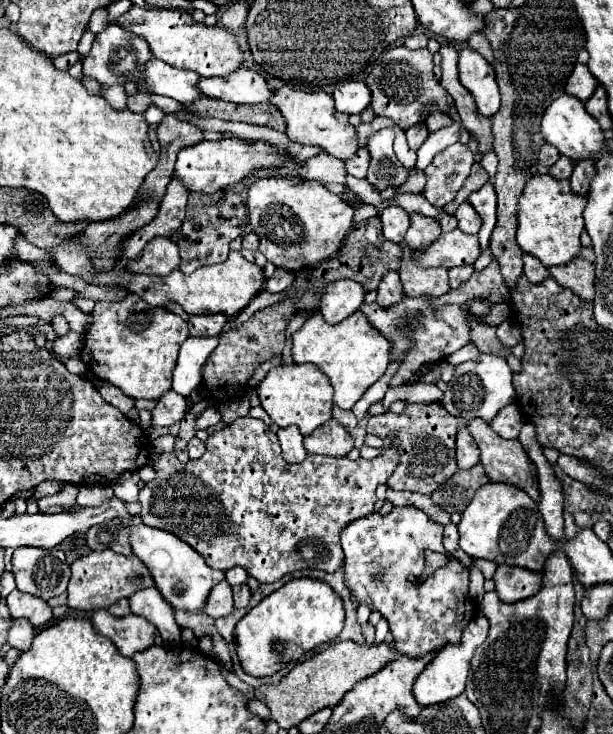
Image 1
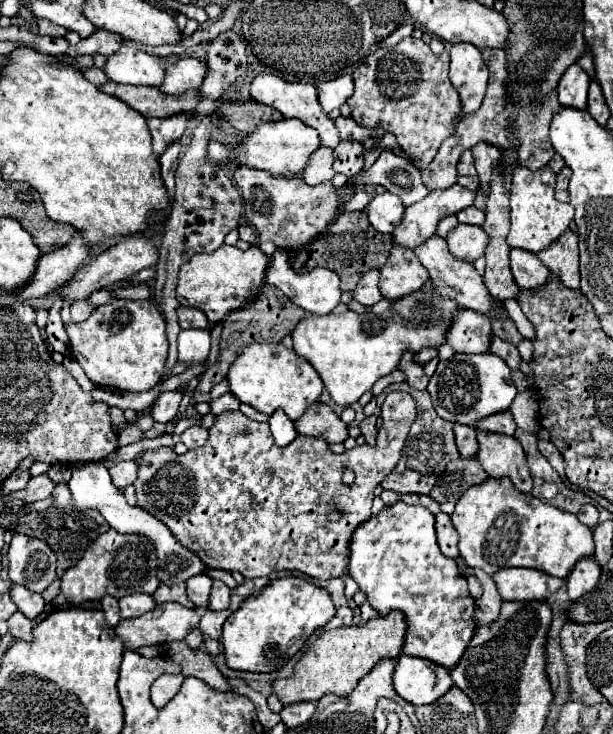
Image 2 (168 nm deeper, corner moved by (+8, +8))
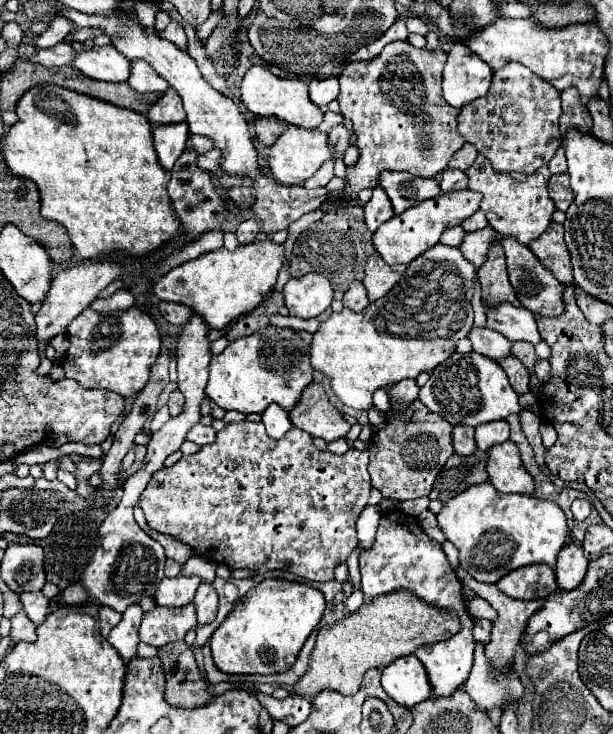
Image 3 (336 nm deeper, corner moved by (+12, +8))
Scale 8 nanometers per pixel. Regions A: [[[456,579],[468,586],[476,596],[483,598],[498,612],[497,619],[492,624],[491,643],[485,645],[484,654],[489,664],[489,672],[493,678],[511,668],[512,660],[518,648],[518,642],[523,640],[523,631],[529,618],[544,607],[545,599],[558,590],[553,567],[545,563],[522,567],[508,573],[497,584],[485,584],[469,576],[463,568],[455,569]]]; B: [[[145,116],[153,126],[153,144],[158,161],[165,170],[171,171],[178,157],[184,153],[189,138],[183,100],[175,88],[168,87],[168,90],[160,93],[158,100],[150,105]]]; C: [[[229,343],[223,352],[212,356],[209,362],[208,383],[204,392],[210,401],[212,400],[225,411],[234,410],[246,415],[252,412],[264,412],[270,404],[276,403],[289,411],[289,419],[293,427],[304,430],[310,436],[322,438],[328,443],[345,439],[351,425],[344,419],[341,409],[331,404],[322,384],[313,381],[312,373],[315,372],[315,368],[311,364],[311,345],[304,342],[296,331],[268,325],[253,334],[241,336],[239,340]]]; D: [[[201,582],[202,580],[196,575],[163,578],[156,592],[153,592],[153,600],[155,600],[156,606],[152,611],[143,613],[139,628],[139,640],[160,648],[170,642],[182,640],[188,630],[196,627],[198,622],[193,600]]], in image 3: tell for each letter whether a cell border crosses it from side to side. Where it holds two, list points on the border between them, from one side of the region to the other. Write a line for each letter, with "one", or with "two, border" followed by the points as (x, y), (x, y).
A: two, border (497, 584), (496, 586), (508, 596), (519, 599), (544, 599)
B: two, border (184, 121), (162, 123), (153, 127)
C: two, border (312, 381), (301, 390), (297, 401), (288, 410)
D: two, border (192, 603), (185, 603), (179, 606), (156, 606)

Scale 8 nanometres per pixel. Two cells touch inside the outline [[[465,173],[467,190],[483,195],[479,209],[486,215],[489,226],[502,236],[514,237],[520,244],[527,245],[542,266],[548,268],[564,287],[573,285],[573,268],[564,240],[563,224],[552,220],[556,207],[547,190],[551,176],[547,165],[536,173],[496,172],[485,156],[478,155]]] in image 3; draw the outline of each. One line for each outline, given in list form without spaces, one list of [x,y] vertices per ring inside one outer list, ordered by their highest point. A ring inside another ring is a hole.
[[[478,155],[465,173],[468,181],[467,190],[479,192],[480,195],[483,195],[479,209],[486,215],[489,226],[502,236],[514,237],[515,240],[520,241],[520,244],[528,245],[532,240],[536,240],[536,237],[540,237],[553,221],[552,214],[555,212],[556,207],[547,190],[551,176],[547,165],[539,168],[536,173],[496,172],[496,170],[492,169],[491,163],[485,156]]]
[[[552,221],[540,237],[527,246],[564,287],[573,285],[573,268],[564,240],[563,224]]]

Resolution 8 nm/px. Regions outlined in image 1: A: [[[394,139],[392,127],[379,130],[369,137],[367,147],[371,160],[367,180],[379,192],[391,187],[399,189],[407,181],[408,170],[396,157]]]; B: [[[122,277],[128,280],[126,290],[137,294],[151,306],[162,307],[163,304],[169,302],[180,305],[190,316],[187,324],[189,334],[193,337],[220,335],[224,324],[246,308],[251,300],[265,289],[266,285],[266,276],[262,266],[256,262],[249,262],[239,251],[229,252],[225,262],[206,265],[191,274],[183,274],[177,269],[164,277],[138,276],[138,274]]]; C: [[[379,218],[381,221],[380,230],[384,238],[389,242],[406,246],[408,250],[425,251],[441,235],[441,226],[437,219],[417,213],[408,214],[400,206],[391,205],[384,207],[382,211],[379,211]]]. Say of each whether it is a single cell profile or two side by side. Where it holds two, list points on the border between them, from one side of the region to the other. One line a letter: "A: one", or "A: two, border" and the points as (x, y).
A: one
B: two, border (190, 316), (193, 314), (223, 313), (229, 319)
C: two, border (409, 214), (410, 223), (403, 237), (404, 245)

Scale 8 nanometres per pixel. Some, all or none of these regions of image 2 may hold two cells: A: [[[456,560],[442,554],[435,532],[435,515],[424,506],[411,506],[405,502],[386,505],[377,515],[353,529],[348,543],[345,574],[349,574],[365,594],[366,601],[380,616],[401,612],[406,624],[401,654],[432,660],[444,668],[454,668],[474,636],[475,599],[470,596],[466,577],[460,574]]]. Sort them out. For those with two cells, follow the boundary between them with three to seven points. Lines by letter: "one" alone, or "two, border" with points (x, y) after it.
A: one

